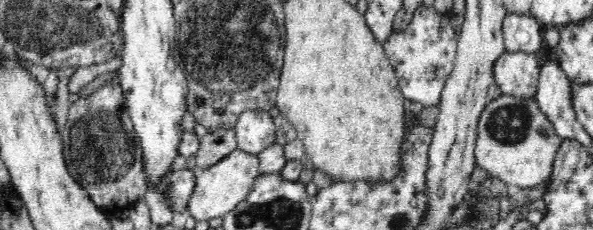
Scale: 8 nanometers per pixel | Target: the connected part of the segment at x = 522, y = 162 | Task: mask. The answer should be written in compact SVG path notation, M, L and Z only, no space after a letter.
M500 95L486 104L477 131L475 162L486 170L488 176L518 188L534 188L551 178L562 139L535 97Z

